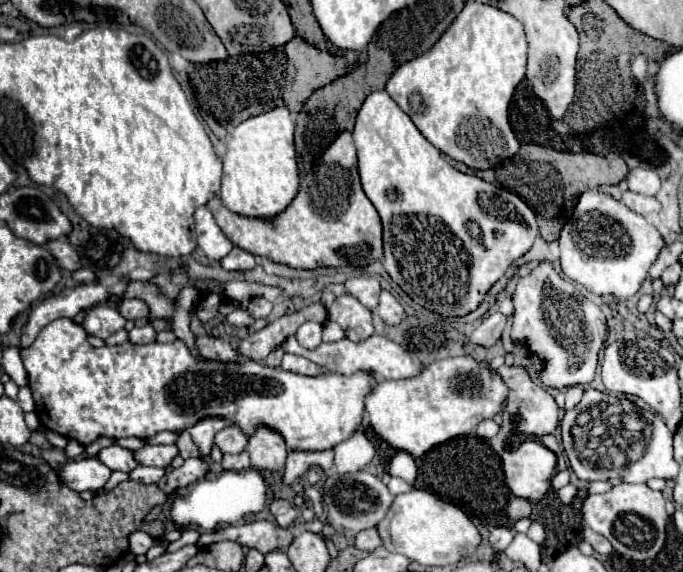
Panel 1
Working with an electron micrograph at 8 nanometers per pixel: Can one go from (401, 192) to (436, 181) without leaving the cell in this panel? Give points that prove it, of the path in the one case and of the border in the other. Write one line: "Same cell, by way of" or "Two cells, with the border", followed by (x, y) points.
Same cell, by way of (417, 186)

